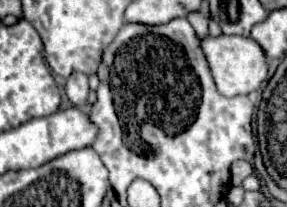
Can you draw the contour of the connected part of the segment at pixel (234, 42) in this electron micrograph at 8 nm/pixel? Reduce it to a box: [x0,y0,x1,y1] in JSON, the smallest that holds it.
[200,36,268,96]

